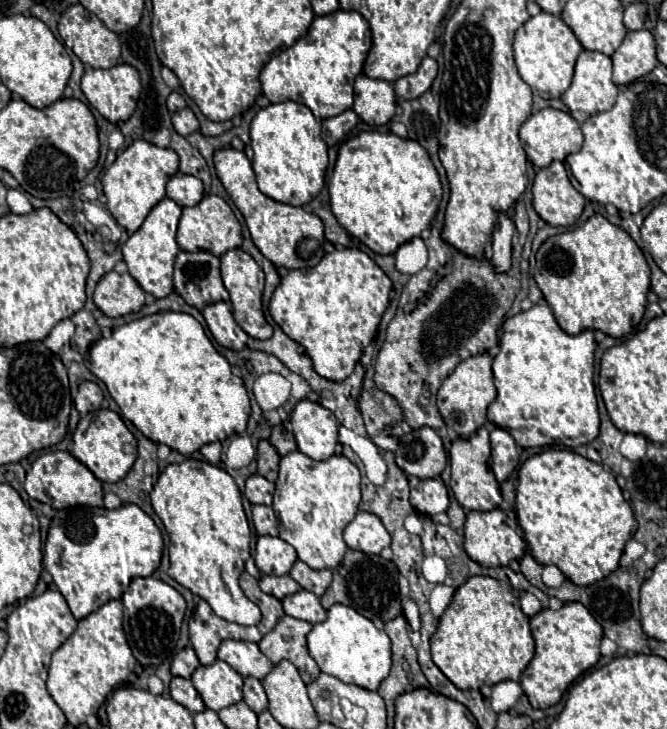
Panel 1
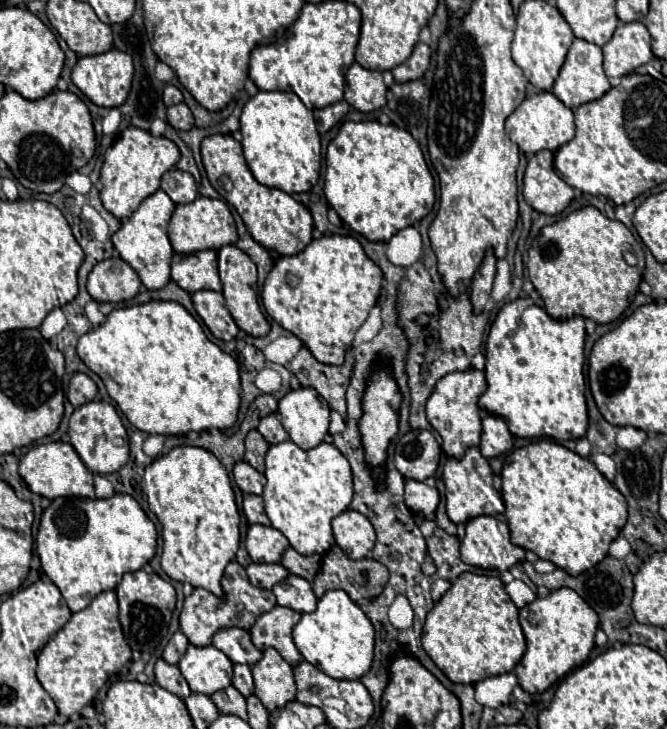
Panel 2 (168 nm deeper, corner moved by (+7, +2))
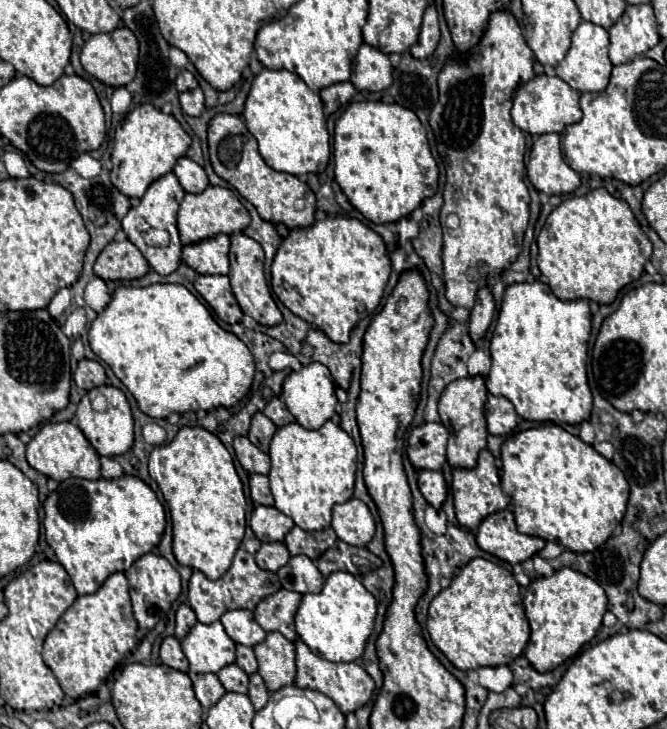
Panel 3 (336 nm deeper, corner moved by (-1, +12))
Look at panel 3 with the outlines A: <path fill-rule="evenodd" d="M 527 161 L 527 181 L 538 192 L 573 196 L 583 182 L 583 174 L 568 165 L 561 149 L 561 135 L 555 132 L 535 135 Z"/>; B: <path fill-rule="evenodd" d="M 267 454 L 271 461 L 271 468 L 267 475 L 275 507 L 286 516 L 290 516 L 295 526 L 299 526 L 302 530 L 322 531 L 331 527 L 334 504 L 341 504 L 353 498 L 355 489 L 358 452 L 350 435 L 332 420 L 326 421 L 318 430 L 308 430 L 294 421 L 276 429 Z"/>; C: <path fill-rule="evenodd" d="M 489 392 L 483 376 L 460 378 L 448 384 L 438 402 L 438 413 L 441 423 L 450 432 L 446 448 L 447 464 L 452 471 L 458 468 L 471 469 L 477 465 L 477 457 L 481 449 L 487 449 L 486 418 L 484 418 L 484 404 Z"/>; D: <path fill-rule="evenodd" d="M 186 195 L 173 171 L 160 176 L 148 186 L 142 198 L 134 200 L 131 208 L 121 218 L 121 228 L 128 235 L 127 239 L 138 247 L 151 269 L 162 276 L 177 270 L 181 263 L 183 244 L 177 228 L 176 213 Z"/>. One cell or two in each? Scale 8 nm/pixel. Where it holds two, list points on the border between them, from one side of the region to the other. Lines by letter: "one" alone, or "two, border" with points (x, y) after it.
A: one
B: one
C: one
D: one

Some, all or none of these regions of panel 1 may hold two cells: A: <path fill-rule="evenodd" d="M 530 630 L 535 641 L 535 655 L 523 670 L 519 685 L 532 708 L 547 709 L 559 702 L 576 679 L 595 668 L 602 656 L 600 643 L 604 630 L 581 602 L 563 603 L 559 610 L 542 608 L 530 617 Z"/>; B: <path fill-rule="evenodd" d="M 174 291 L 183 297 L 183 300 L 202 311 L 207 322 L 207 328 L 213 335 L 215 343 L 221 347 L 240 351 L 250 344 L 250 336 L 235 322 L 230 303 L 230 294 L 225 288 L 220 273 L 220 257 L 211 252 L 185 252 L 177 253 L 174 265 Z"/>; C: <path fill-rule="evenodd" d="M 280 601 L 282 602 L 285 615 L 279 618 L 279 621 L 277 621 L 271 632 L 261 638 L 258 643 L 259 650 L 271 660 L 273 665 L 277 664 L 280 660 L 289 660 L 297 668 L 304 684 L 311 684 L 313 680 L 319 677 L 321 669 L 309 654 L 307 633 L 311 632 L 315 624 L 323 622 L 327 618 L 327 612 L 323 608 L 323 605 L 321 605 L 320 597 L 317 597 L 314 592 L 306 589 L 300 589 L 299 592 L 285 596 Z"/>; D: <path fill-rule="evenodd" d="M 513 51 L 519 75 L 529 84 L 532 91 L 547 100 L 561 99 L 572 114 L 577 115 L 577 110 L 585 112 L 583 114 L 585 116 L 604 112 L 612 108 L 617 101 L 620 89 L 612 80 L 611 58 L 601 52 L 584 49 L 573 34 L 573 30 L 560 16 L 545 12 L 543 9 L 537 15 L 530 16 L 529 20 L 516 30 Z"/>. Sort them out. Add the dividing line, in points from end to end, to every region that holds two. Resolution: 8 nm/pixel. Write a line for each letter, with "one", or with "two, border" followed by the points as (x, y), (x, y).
A: one
B: two, border (229, 301), (222, 299), (211, 301), (201, 310)
C: two, border (285, 615), (305, 619), (313, 625)
D: two, border (584, 49), (576, 57), (571, 81), (560, 95), (561, 98)

